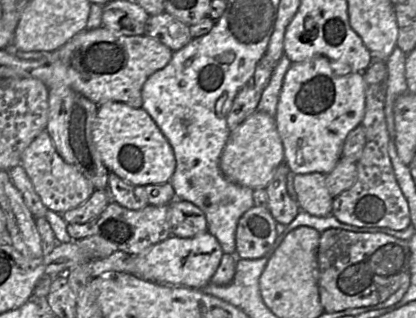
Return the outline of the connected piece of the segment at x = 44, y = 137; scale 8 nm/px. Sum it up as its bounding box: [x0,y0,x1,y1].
[21,130,95,214]

